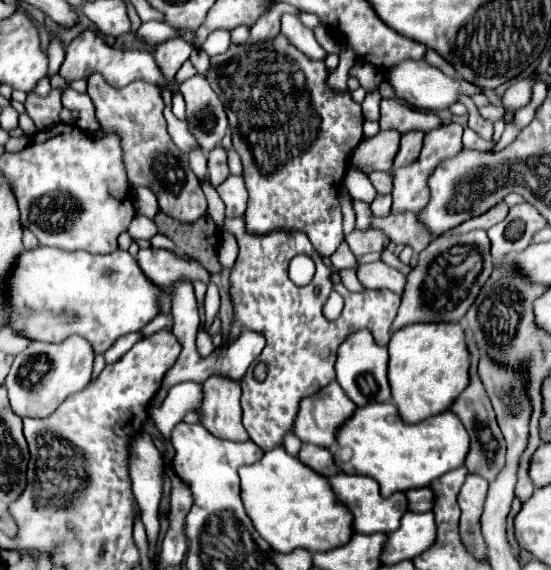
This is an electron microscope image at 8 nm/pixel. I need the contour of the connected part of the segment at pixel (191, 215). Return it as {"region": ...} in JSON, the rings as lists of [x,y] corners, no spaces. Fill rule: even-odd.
{"region":[[[96,73],[88,79],[88,95],[96,105],[96,117],[102,129],[112,129],[122,137],[124,163],[132,187],[150,187],[158,197],[160,211],[168,213],[168,217],[176,217],[176,221],[196,221],[196,217],[202,217],[206,213],[206,197],[196,175],[188,167],[188,155],[172,143],[166,131],[160,85],[134,81],[124,89],[114,89]]]}

